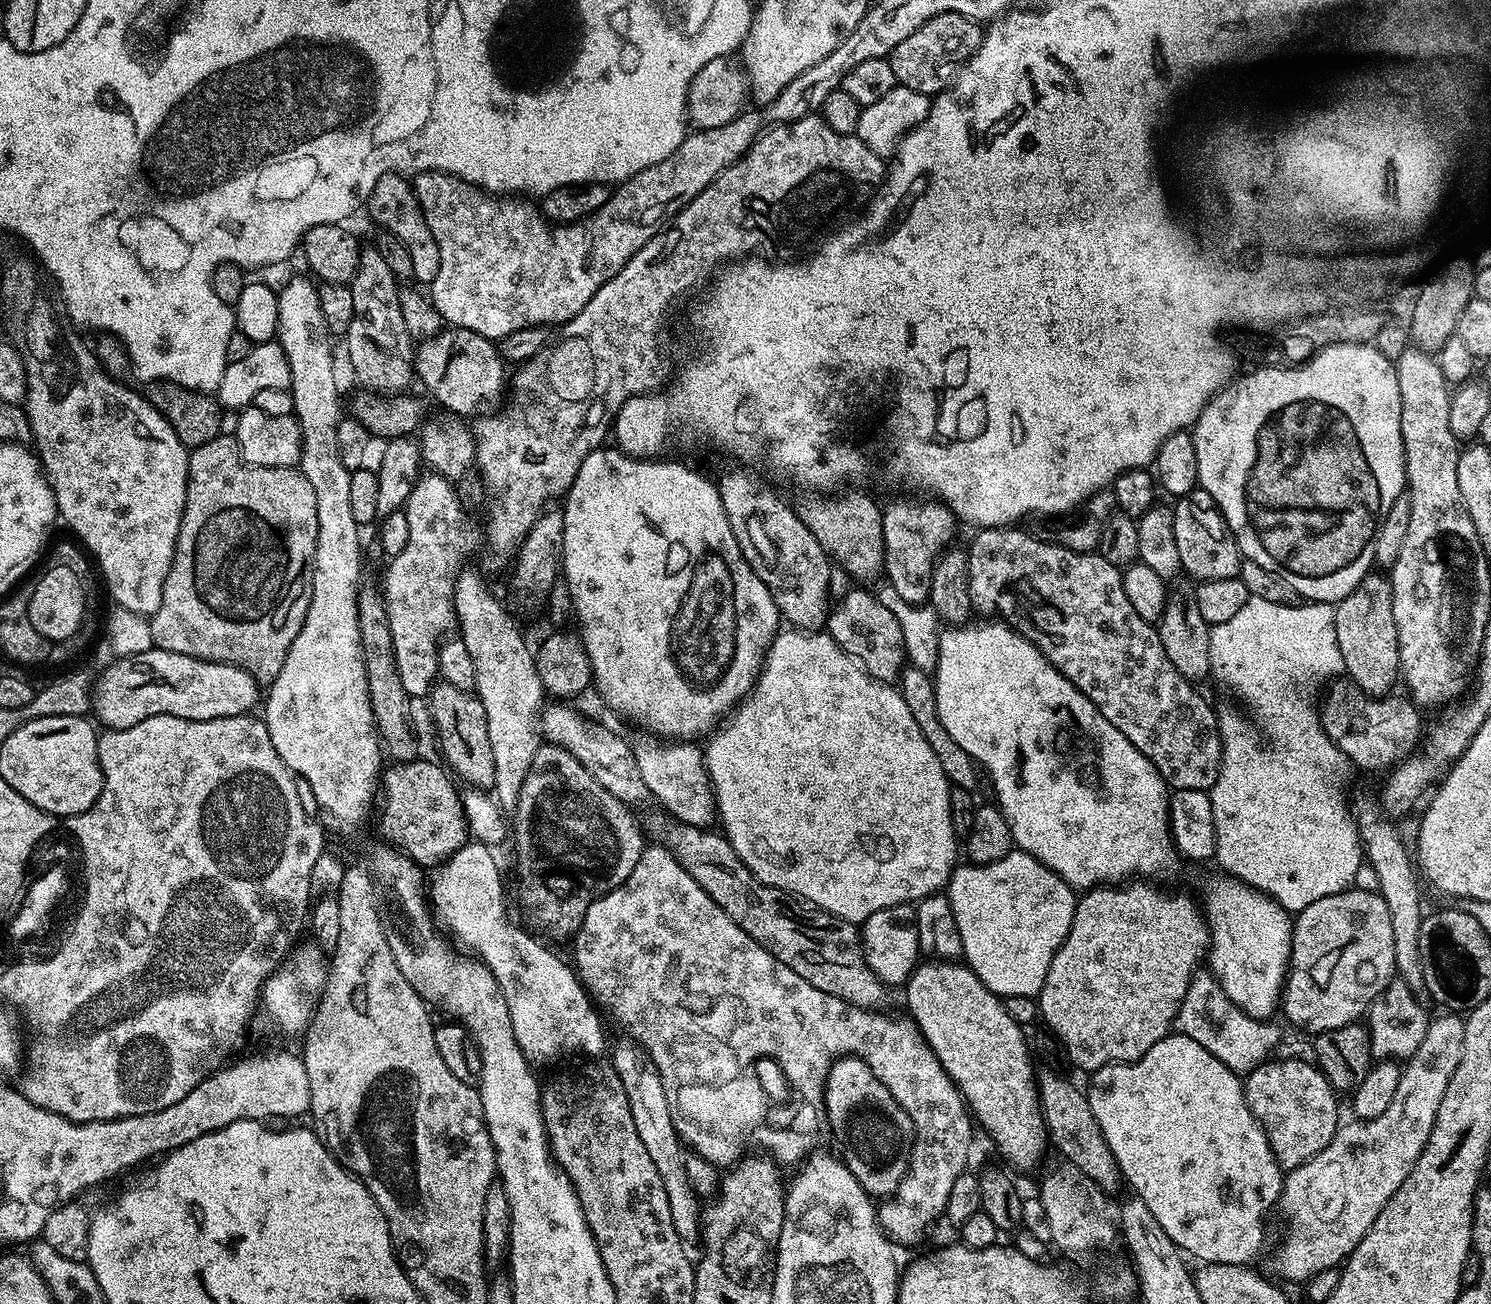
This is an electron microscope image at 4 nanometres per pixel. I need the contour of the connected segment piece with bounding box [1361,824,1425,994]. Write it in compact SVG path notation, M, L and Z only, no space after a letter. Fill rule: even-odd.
M1370 825L1361 829L1363 851L1368 864L1375 870L1379 882L1379 893L1387 904L1391 916L1391 926L1394 931L1394 954L1397 977L1408 986L1412 992L1420 994L1425 991L1424 975L1418 938L1421 922L1424 917L1420 900L1420 878L1411 855L1400 842L1397 832L1390 826Z

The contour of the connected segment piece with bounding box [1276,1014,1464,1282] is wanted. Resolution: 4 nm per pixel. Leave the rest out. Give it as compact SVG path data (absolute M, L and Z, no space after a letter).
M1456 1014L1440 1015L1444 1016L1431 1021L1426 1038L1419 1040L1416 1052L1407 1057L1394 1102L1386 1111L1373 1120L1341 1123L1326 1150L1285 1175L1278 1212L1284 1215L1288 1229L1276 1260L1276 1272L1285 1276L1285 1281L1306 1282L1322 1270L1343 1265L1398 1186L1406 1182L1406 1174L1414 1170L1414 1162L1434 1130L1442 1094L1462 1058L1463 1019Z

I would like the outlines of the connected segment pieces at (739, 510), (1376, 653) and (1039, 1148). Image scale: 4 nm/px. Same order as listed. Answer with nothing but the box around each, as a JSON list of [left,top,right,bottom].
[[718,467,830,634],[1335,572,1400,699],[906,962,1049,1168]]

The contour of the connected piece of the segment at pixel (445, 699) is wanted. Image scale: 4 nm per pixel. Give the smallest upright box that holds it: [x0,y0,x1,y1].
[431,682,494,790]

